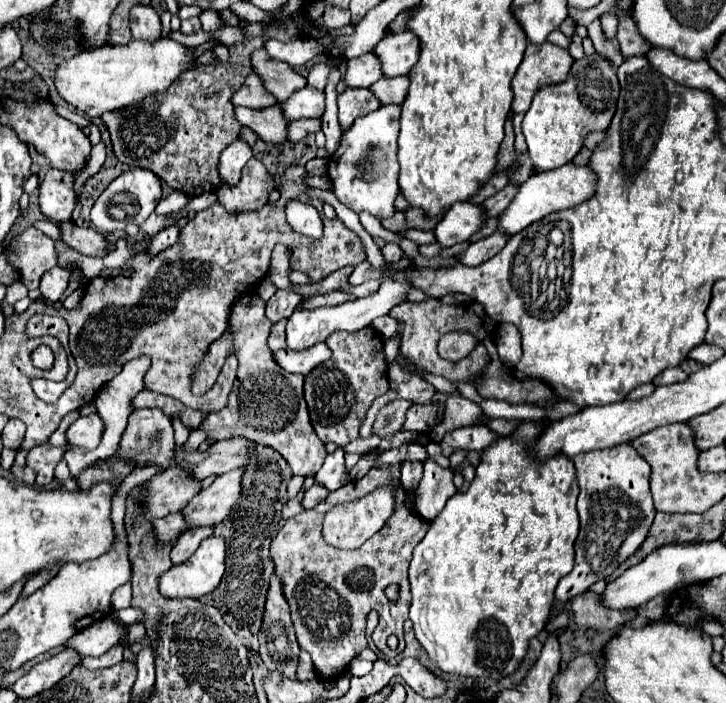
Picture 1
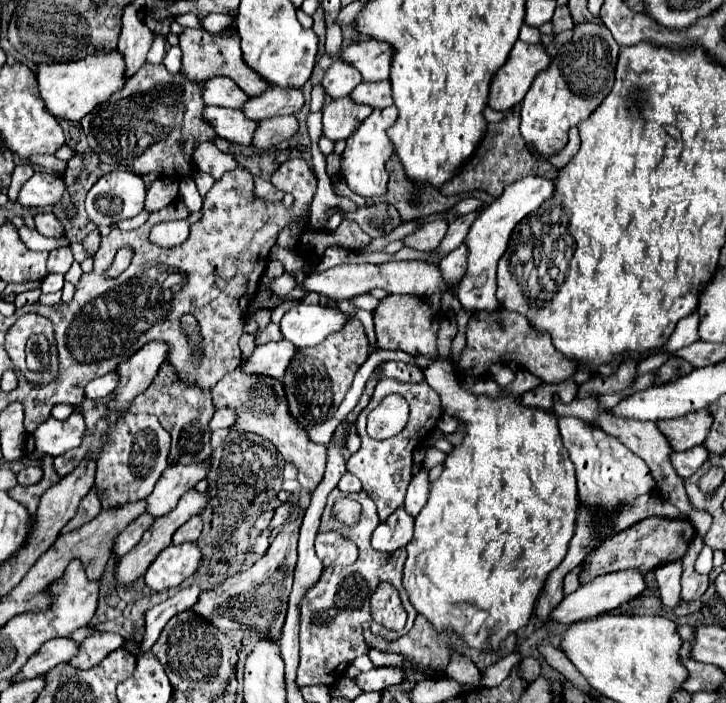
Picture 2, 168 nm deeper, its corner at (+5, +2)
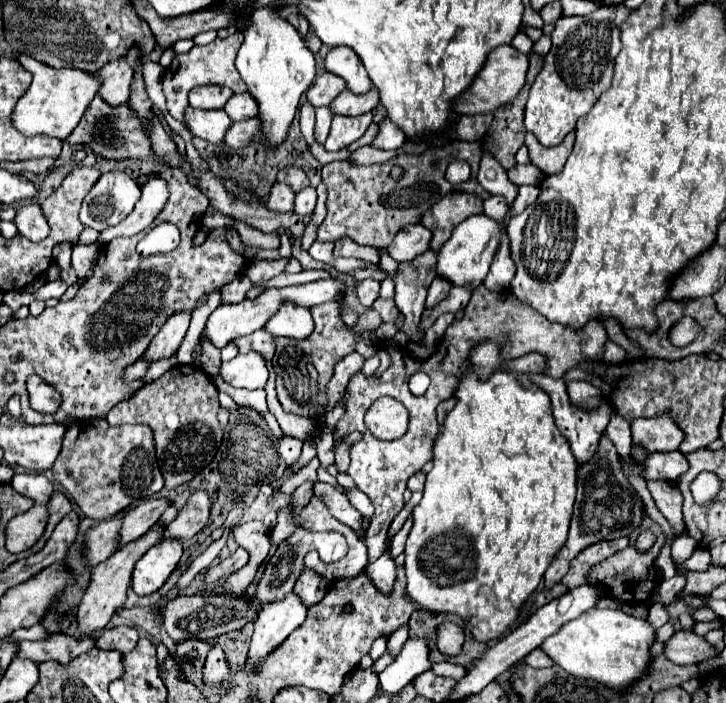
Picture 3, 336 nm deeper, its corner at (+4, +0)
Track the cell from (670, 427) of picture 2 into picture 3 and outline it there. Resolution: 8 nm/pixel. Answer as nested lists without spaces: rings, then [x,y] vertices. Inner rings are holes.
[[[668,416],[636,418],[630,422],[632,444],[642,444],[648,452],[674,452],[678,450],[684,434]]]

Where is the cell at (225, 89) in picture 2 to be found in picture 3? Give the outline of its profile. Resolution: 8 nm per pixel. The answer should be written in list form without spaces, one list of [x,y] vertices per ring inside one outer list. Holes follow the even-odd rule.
[[[198,86],[198,88],[190,90],[188,102],[192,108],[212,110],[212,108],[222,108],[232,94],[234,92],[226,86]]]

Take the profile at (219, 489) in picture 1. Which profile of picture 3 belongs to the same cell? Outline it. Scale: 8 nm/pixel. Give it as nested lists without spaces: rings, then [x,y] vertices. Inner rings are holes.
[[[154,524],[142,538],[138,538],[136,542],[128,544],[126,548],[114,552],[110,556],[110,560],[104,560],[102,564],[94,566],[90,570],[90,586],[88,590],[84,592],[84,598],[78,606],[78,628],[82,630],[84,636],[88,634],[94,634],[94,632],[100,632],[108,626],[112,614],[116,612],[118,606],[122,606],[126,602],[126,590],[130,588],[130,578],[132,578],[132,570],[134,570],[134,564],[138,562],[138,558],[148,550],[152,548],[154,544],[158,544],[162,540],[162,534],[164,534],[164,526],[160,524]]]

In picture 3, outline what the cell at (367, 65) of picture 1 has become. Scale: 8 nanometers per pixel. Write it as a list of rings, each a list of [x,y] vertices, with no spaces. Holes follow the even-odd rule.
[[[324,72],[308,88],[308,102],[316,108],[318,106],[328,106],[344,88],[346,88],[346,82],[340,76]]]

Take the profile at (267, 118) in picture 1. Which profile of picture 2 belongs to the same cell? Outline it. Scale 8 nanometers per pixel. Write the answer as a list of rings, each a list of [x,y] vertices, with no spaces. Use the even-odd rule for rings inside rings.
[[[207,106],[205,120],[215,128],[217,136],[245,146],[251,146],[253,130],[257,130],[257,122],[249,122],[249,118],[241,114],[241,110],[233,110],[233,108]]]

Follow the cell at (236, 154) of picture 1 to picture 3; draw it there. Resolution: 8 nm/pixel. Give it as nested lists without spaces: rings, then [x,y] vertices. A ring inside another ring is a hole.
[[[236,32],[226,40],[216,38],[206,46],[194,46],[190,52],[174,56],[172,64],[164,70],[162,90],[166,96],[166,108],[176,120],[182,122],[184,110],[188,106],[188,92],[200,84],[222,84],[228,86],[232,92],[246,92],[246,84],[242,84],[242,78],[238,76],[238,70],[234,66],[236,52],[242,46],[242,36],[244,36],[242,32]]]

